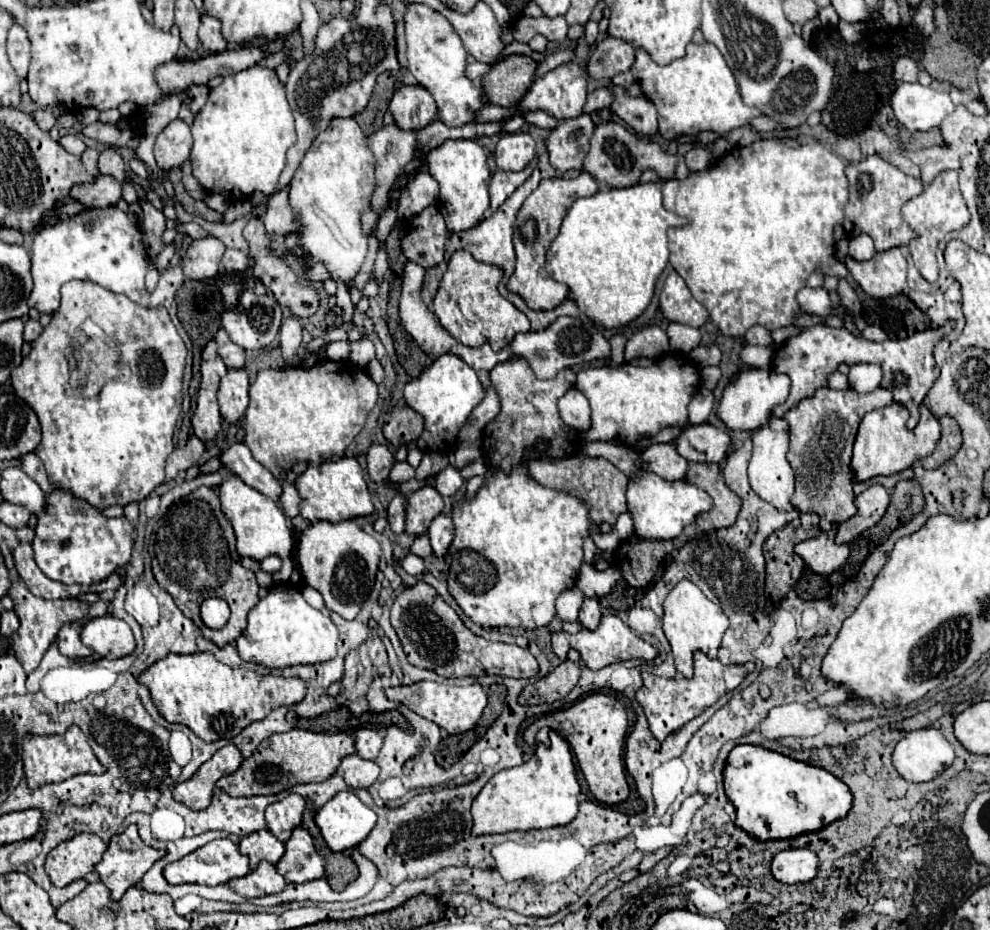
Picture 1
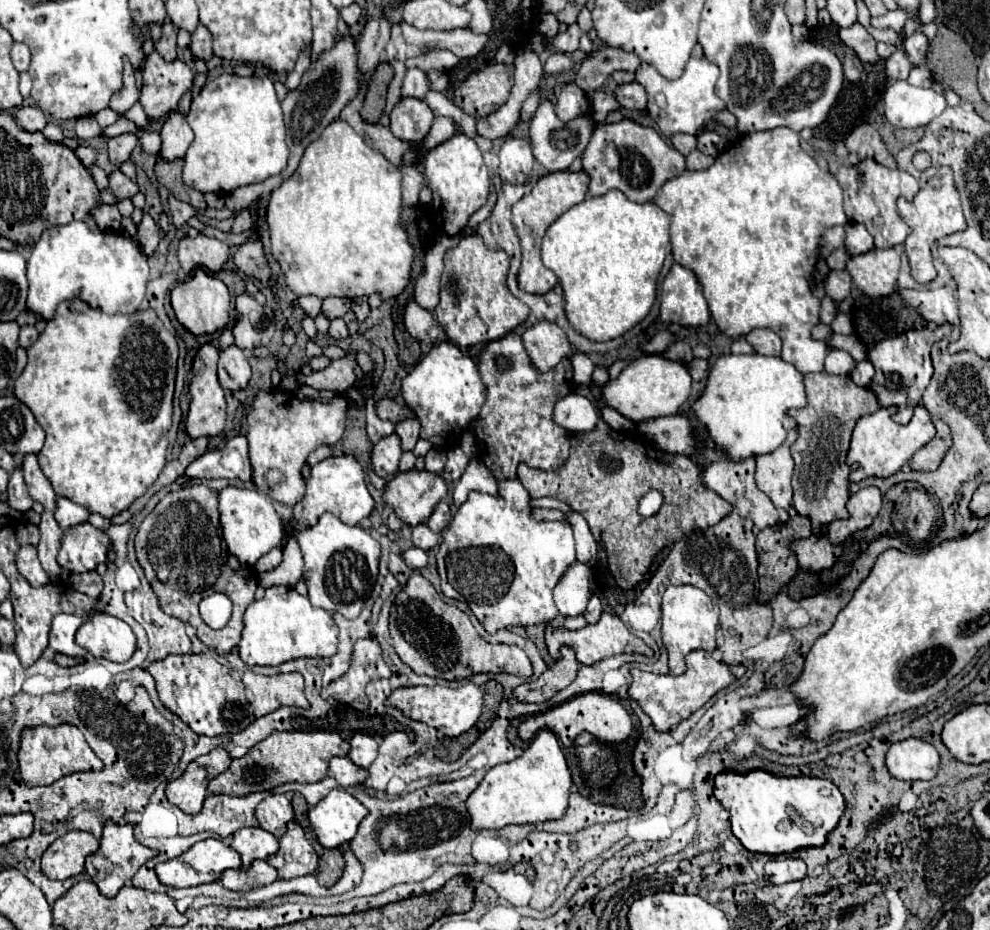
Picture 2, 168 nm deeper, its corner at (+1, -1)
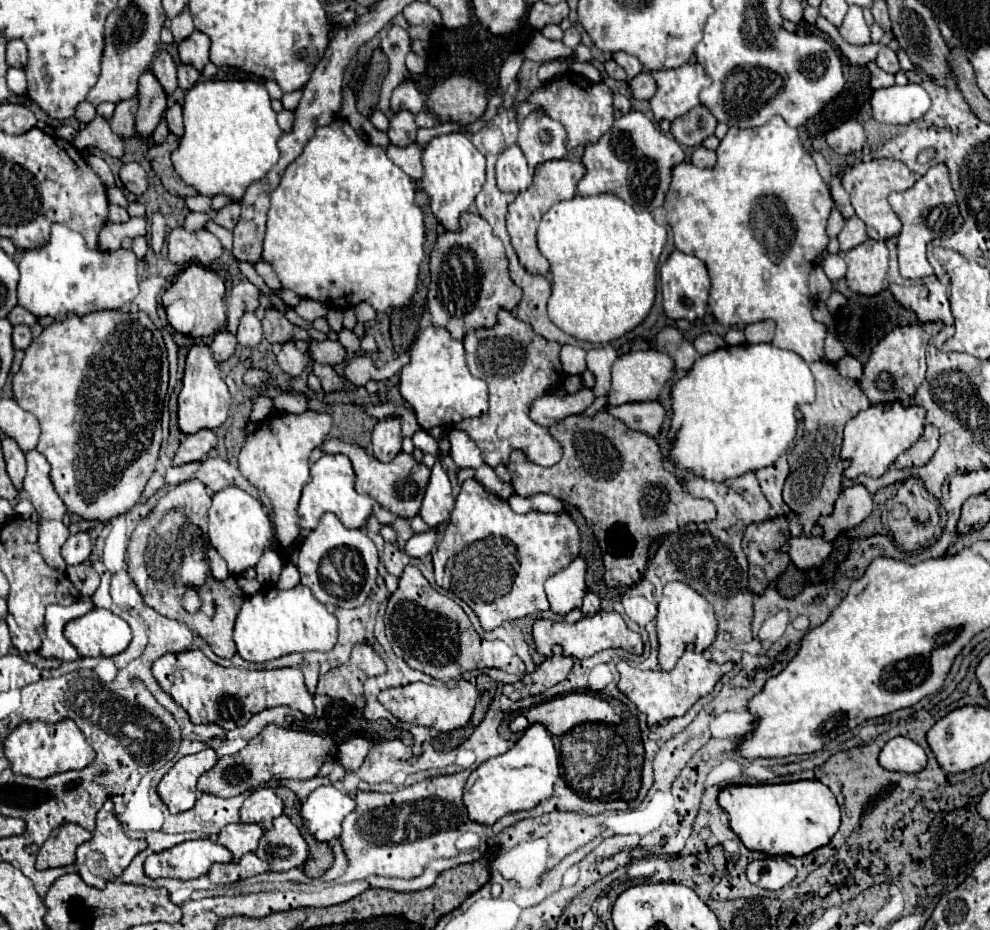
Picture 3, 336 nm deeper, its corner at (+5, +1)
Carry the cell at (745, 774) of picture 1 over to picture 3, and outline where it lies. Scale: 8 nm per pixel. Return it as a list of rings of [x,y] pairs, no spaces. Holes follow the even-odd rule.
[[[799,780],[789,784],[759,784],[759,786],[729,786],[719,794],[721,808],[729,814],[731,830],[749,850],[759,850],[769,856],[805,856],[833,838],[839,830],[839,806],[831,790],[819,780]]]

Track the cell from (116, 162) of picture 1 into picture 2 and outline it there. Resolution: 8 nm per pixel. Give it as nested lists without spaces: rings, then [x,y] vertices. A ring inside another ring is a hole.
[[[121,134],[117,138],[109,138],[107,150],[109,150],[111,164],[121,166],[129,158],[129,154],[135,146],[137,146],[137,136],[133,136],[133,134]]]

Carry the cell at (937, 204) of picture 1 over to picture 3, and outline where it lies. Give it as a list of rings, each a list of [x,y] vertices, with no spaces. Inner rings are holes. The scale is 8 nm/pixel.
[[[945,164],[931,166],[927,170],[927,174],[921,176],[909,190],[893,192],[889,196],[889,204],[891,204],[893,212],[899,216],[899,220],[903,222],[899,242],[897,242],[897,256],[899,256],[901,276],[909,278],[909,280],[931,276],[933,268],[925,258],[927,242],[931,242],[935,238],[951,236],[963,224],[963,218],[961,218],[959,208],[957,208],[957,198],[955,198],[955,192],[951,188],[947,166]]]

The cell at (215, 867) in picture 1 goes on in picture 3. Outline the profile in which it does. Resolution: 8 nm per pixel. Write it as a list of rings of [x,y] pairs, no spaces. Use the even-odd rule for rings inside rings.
[[[191,840],[151,854],[143,868],[149,878],[191,880],[207,874],[215,862],[231,862],[231,852],[211,840]]]

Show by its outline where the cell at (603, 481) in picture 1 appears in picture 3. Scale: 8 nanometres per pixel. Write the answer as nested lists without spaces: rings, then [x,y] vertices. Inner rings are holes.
[[[601,408],[595,416],[591,418],[581,418],[581,416],[567,416],[559,420],[557,424],[549,426],[549,434],[561,444],[563,456],[555,466],[539,466],[535,462],[529,462],[525,452],[513,450],[511,452],[511,462],[509,462],[509,474],[511,474],[511,484],[519,496],[535,496],[535,494],[551,494],[555,498],[561,498],[575,506],[591,526],[597,544],[601,548],[603,564],[605,564],[605,574],[603,580],[607,586],[619,586],[619,584],[635,584],[641,580],[647,568],[647,550],[651,542],[673,528],[679,526],[679,514],[689,514],[689,522],[709,522],[715,518],[717,510],[709,500],[699,500],[689,496],[679,480],[669,474],[663,464],[661,464],[661,452],[657,442],[637,430],[625,428],[621,420],[613,418],[607,408]]]

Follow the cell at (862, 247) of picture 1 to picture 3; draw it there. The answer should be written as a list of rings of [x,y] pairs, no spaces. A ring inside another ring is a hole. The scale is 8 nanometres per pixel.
[[[853,216],[849,220],[845,220],[845,226],[839,234],[839,242],[841,242],[841,250],[851,250],[859,244],[863,244],[867,240],[867,232],[865,232],[865,224],[861,218]]]

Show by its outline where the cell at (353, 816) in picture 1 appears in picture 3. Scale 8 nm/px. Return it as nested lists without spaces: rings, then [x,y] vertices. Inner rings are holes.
[[[319,786],[303,802],[301,816],[307,830],[319,842],[329,842],[331,838],[339,838],[341,822],[353,808],[355,800],[349,794],[333,786]]]

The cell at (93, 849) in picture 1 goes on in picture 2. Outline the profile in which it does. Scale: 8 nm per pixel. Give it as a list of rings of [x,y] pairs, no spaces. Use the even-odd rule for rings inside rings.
[[[73,830],[57,838],[43,854],[41,872],[51,880],[67,880],[85,870],[85,858],[99,850],[99,840],[91,832]]]

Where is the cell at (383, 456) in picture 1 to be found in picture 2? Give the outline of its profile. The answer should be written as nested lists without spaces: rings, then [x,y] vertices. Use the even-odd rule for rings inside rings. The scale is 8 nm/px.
[[[391,434],[391,436],[383,438],[381,442],[377,442],[371,452],[371,464],[373,464],[375,474],[381,478],[393,476],[397,472],[401,454],[403,454],[403,450],[401,450],[401,440],[397,434]]]

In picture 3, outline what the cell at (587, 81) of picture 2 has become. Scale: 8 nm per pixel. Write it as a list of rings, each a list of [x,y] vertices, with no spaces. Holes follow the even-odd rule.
[[[617,52],[617,54],[613,54],[613,60],[615,60],[619,66],[623,66],[623,68],[625,68],[625,72],[627,72],[629,80],[633,80],[633,78],[643,70],[641,62],[639,62],[635,56],[627,54],[627,52]]]

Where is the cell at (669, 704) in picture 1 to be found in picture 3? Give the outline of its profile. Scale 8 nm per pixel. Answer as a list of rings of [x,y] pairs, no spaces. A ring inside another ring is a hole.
[[[688,645],[685,654],[679,658],[675,668],[669,672],[661,668],[639,670],[639,668],[629,666],[627,662],[617,664],[617,670],[621,676],[617,682],[617,688],[637,706],[639,712],[647,714],[649,726],[655,726],[661,720],[683,716],[699,698],[707,696],[713,690],[713,686],[719,682],[719,678],[723,676],[719,664],[715,664],[713,660],[705,660],[703,654],[693,652],[693,648],[693,645]]]

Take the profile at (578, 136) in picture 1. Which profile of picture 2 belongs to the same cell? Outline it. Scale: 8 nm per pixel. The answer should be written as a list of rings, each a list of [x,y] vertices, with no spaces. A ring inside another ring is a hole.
[[[543,102],[533,120],[531,120],[531,130],[529,130],[529,136],[531,136],[531,148],[533,148],[533,156],[535,160],[547,170],[547,172],[561,172],[561,170],[567,170],[571,166],[571,162],[583,154],[585,146],[589,144],[589,138],[593,136],[593,130],[595,130],[595,120],[591,116],[579,116],[571,122],[563,122],[555,116],[555,110],[553,110],[553,104],[551,102]]]

